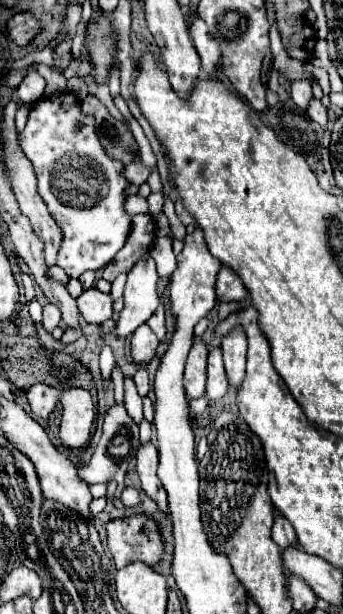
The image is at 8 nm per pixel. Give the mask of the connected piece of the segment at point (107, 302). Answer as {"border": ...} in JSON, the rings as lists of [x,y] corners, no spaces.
{"border":[[[88,289],[78,297],[78,311],[88,323],[104,323],[112,317],[112,295],[100,293],[98,289]]]}

